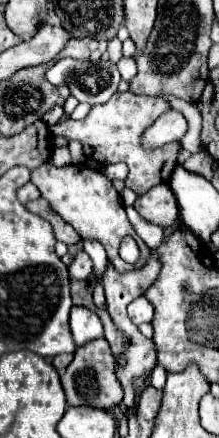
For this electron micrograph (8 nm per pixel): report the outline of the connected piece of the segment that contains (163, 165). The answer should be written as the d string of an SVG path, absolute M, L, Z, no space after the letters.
M115 93L109 103L105 105L95 105L91 107L89 115L81 121L65 119L57 125L51 125L49 131L53 137L65 137L67 141L79 141L83 147L83 153L93 157L95 161L109 165L109 163L127 163L129 175L125 179L125 185L133 189L135 193L143 195L151 187L159 183L167 183L169 173L177 165L177 151L173 151L171 145L171 161L167 163L167 149L157 147L157 149L145 149L141 145L141 137L145 129L149 129L161 113L169 109L169 103L159 99L159 97L147 97L147 95L133 95L133 93Z

